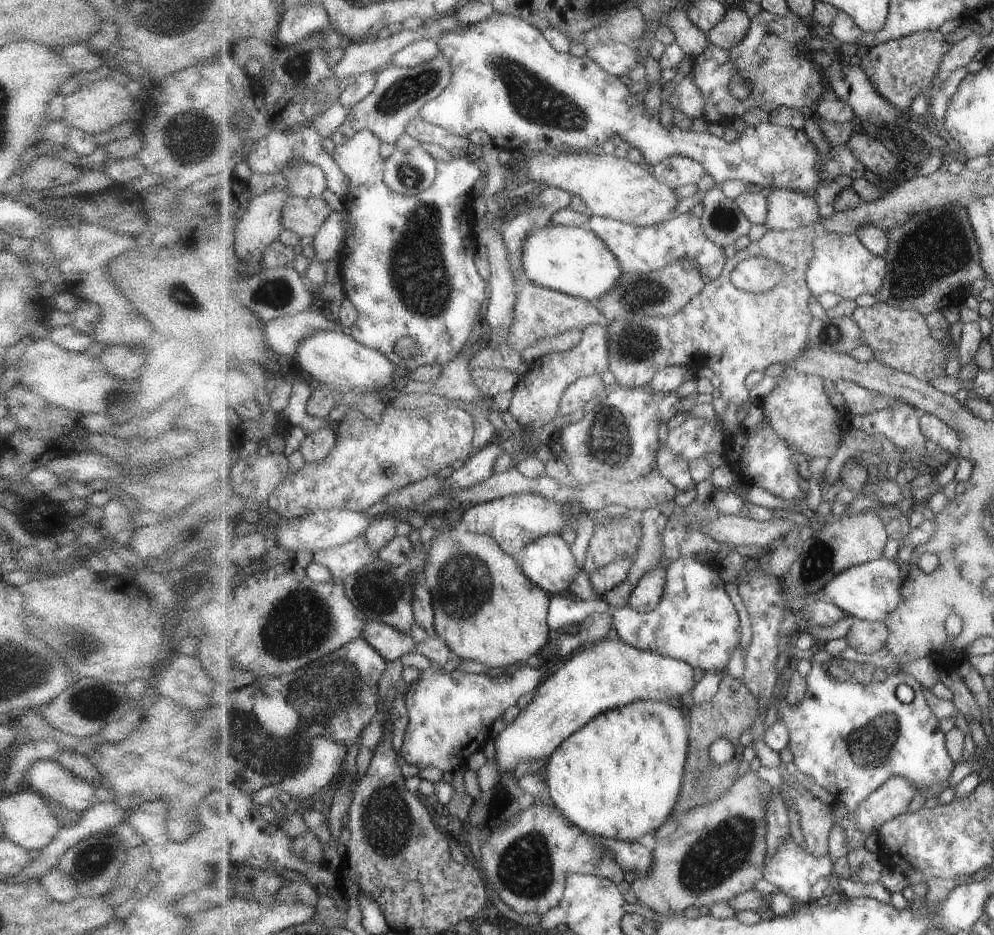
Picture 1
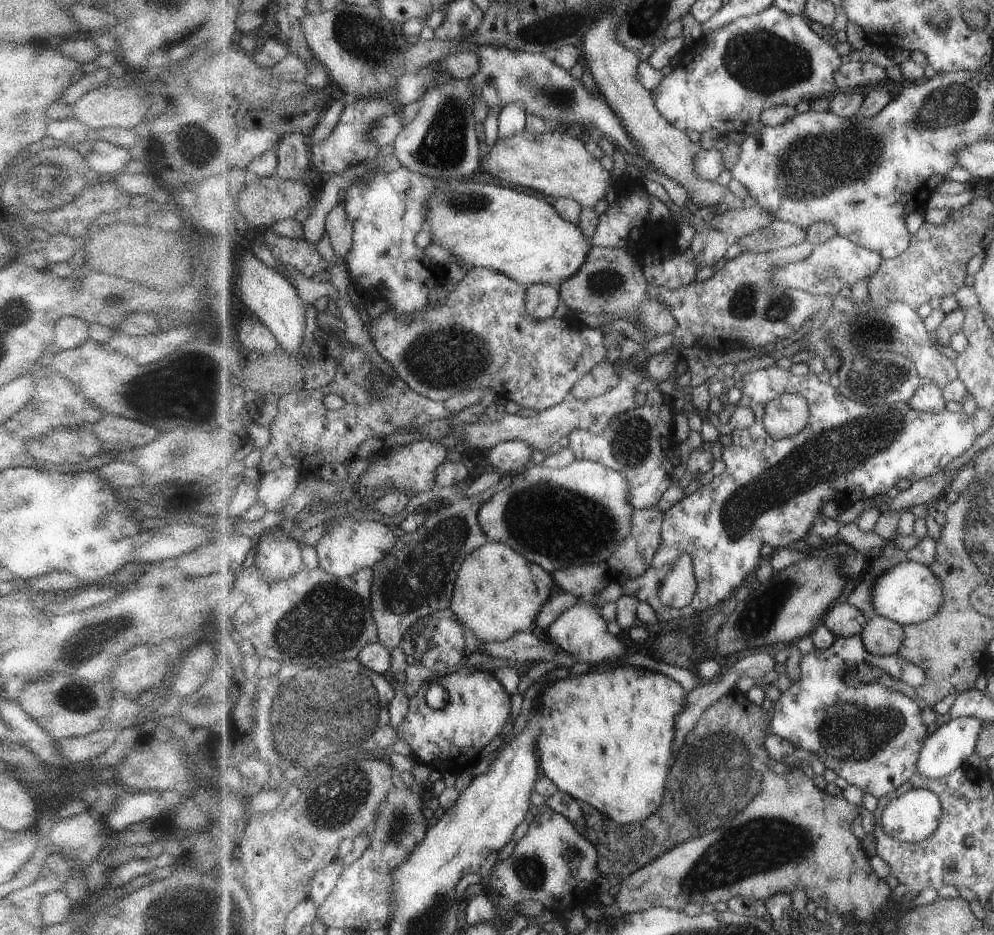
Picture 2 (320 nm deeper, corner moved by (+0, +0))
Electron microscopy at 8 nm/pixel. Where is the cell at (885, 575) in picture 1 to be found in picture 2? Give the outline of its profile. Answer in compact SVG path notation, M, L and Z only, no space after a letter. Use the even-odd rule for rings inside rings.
M903 558L877 580L872 601L876 615L888 617L903 626L913 625L933 619L939 613L944 604L944 588L927 565Z

